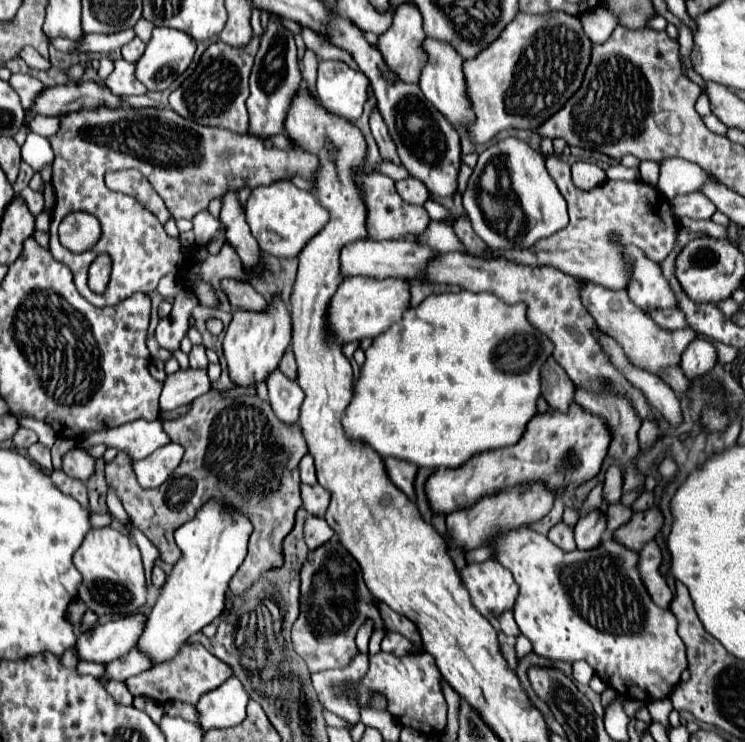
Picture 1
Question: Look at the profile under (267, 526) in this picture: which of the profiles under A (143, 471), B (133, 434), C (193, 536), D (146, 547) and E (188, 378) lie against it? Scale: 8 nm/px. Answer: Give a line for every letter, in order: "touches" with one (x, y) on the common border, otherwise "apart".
A: touches (166, 478)
B: touches (165, 432)
C: touches (228, 507)
D: touches (148, 539)
E: touches (201, 395)

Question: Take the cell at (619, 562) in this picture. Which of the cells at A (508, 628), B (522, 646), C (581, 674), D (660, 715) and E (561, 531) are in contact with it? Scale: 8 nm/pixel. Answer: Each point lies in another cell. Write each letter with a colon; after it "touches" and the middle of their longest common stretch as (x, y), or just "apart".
A: touches (516, 622)
B: touches (528, 639)
C: touches (587, 664)
D: touches (657, 699)
E: touches (558, 546)

